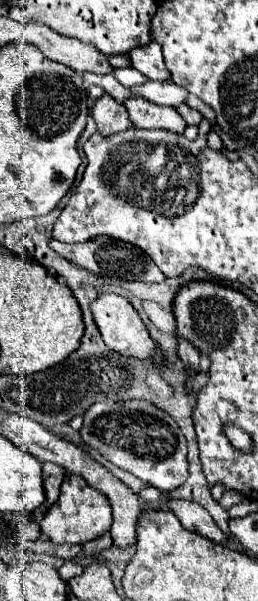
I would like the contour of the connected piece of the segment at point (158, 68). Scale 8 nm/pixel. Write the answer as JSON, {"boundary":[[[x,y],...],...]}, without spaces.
{"boundary":[[[155,40],[147,46],[139,46],[137,50],[131,50],[129,58],[133,62],[133,68],[139,70],[141,74],[145,74],[149,80],[163,82],[163,80],[171,78],[167,66],[165,66],[165,60],[163,60],[161,46]]]}

